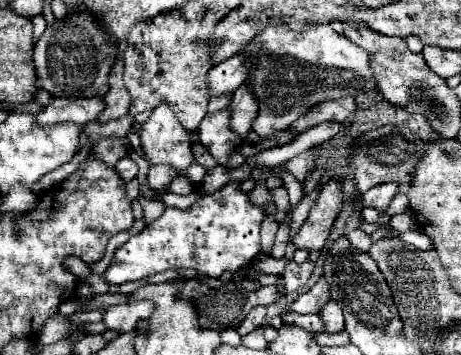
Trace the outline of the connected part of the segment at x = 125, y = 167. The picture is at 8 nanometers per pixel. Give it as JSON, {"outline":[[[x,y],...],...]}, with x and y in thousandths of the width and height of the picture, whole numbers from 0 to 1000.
{"outline":[[[265,445],[265,451],[256,451],[252,479],[256,479],[256,490],[265,496],[269,513],[282,513],[282,507],[291,507],[295,490],[299,490],[299,462],[295,462],[286,445]]]}

